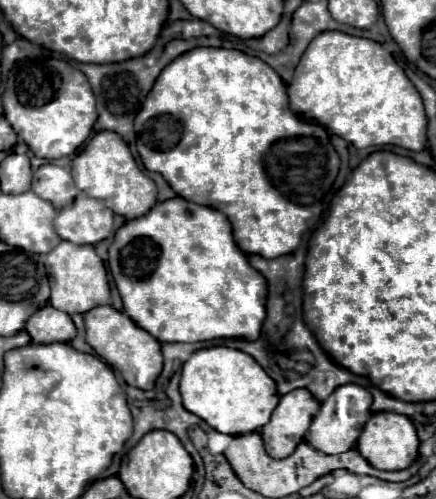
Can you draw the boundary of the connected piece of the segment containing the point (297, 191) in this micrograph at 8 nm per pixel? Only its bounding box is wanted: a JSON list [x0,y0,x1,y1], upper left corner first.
[134,48,340,258]

